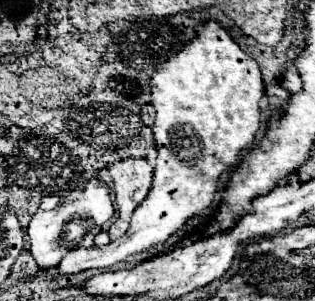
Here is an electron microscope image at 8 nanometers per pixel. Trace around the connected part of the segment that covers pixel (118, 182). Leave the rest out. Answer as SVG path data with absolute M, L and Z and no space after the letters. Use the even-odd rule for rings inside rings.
M124 158L110 168L112 188L118 208L118 216L108 228L112 240L126 234L132 212L148 196L148 190L152 186L152 172L154 168L144 158Z

